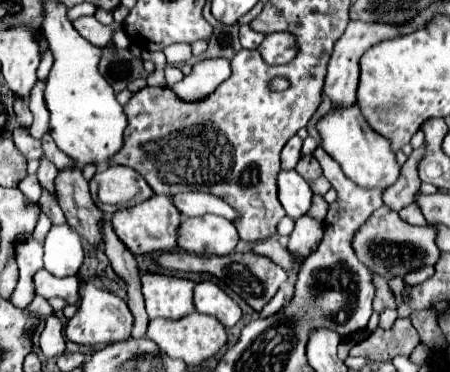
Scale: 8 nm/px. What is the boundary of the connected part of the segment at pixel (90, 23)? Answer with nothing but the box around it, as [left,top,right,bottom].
[73,16,121,46]

